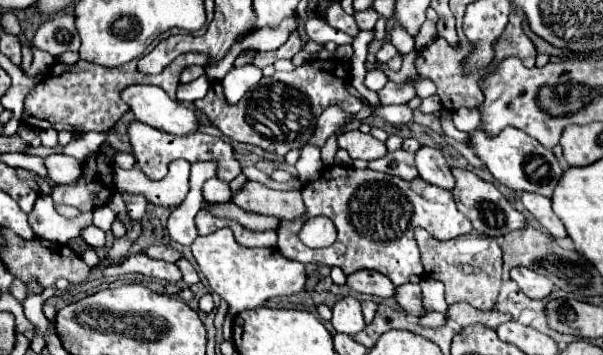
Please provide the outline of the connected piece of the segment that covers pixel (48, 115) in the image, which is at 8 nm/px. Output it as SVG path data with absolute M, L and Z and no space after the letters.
M182 54L178 56L162 74L158 76L144 76L136 70L136 60L128 62L126 66L120 68L104 68L92 62L84 62L78 60L76 64L68 66L64 62L54 62L54 66L50 68L50 74L46 80L38 82L26 96L24 100L24 114L38 118L38 120L46 120L52 124L54 130L68 130L74 136L82 134L82 132L104 132L108 130L112 124L116 124L122 114L126 114L128 106L122 102L120 92L126 86L132 84L154 84L160 86L170 98L176 98L176 86L178 86L178 76L182 74L182 70L186 66L198 64L198 66L206 66L210 62L208 54Z

